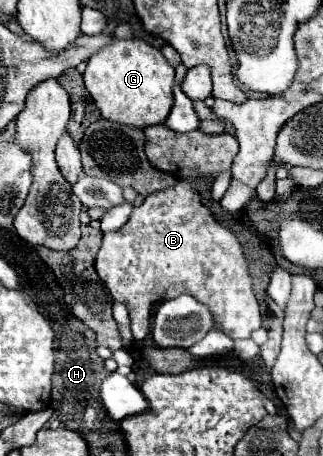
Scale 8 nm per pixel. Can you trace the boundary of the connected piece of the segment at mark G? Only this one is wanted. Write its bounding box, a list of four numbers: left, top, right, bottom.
[83,37,175,129]

